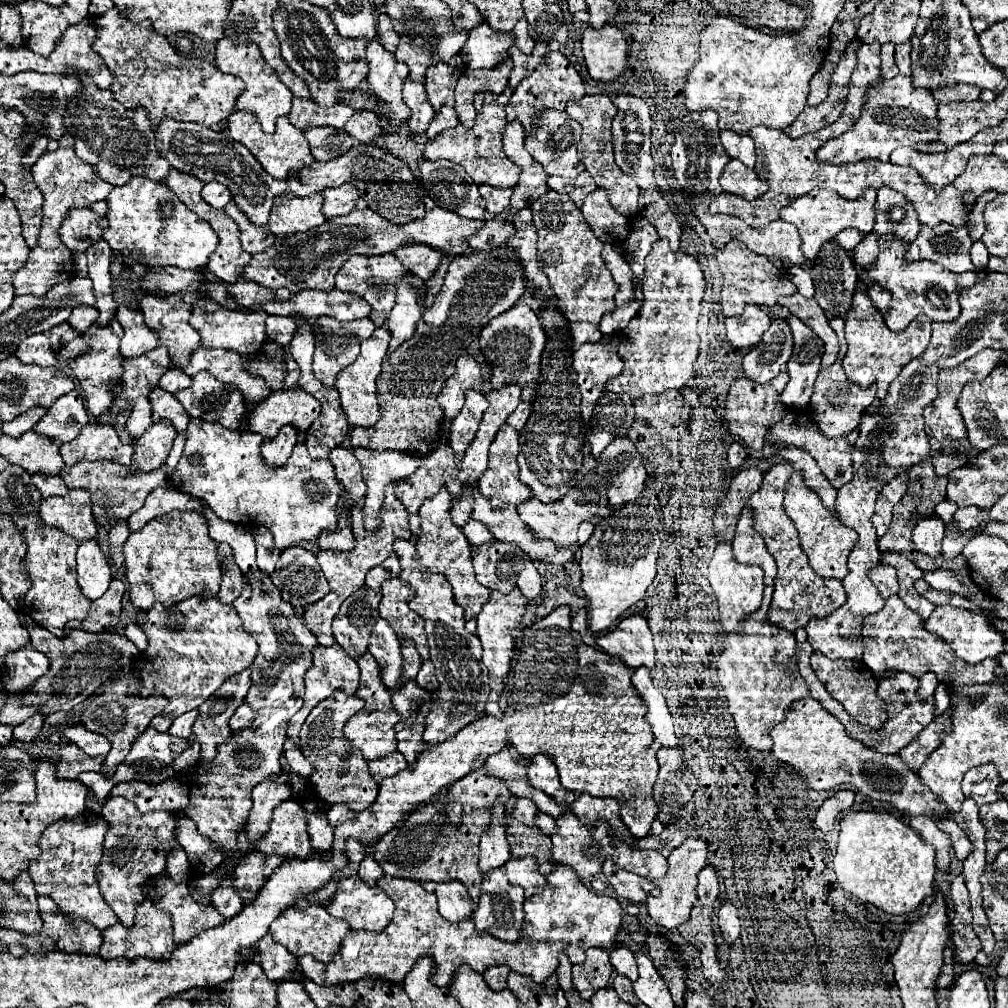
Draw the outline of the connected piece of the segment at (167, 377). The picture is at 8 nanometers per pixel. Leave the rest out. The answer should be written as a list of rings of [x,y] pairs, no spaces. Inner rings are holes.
[[[169,368],[169,370],[163,374],[161,382],[159,382],[159,386],[161,386],[163,390],[171,392],[171,394],[175,394],[177,390],[189,388],[189,384],[191,384],[191,378],[189,378],[183,370],[177,370],[177,368]]]

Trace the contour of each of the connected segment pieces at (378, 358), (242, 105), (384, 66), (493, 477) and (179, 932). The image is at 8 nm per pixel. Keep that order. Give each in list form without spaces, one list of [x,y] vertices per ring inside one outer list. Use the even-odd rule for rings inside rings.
[[[377,328],[371,338],[361,342],[361,352],[359,352],[357,360],[351,366],[347,366],[341,374],[337,374],[335,388],[337,388],[339,396],[341,396],[341,408],[347,414],[349,424],[353,424],[353,426],[369,428],[379,420],[379,406],[377,406],[377,396],[375,396],[375,380],[377,380],[377,376],[381,372],[381,362],[387,356],[389,340],[391,340],[391,332],[387,328]]]
[[[223,38],[217,42],[217,52],[215,52],[215,62],[219,66],[221,72],[229,72],[239,76],[241,80],[245,80],[247,88],[245,92],[241,92],[241,96],[237,98],[237,110],[249,110],[257,116],[257,120],[263,126],[263,132],[273,132],[275,130],[275,122],[279,116],[285,116],[291,110],[291,92],[289,88],[277,78],[277,74],[273,72],[273,68],[263,60],[261,52],[257,46],[253,44],[235,44],[229,38]]]
[[[377,40],[369,42],[367,62],[369,62],[367,74],[369,92],[381,100],[381,106],[385,108],[385,120],[391,126],[407,122],[409,106],[401,98],[403,82],[409,76],[407,66],[401,64],[395,58],[395,54],[387,52]]]
[[[503,424],[495,436],[495,440],[491,442],[491,450],[489,450],[489,466],[483,472],[483,476],[479,478],[479,490],[483,496],[487,496],[491,500],[493,506],[501,506],[501,504],[521,504],[525,500],[529,500],[533,494],[531,490],[519,482],[519,466],[517,466],[517,452],[519,452],[519,432],[515,428],[511,428],[509,424]]]
[[[167,874],[161,878],[149,878],[155,882],[153,896],[159,896],[155,906],[159,910],[167,910],[173,916],[173,930],[175,930],[175,944],[187,944],[199,932],[207,928],[215,928],[225,922],[225,918],[213,910],[197,902],[191,894],[187,884],[171,880]]]

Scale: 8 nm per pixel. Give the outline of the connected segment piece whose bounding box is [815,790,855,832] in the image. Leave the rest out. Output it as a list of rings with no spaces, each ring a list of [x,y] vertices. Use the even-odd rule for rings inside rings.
[[[841,790],[837,792],[835,796],[831,796],[829,800],[823,802],[823,806],[819,808],[817,812],[817,818],[815,818],[815,826],[823,832],[831,832],[835,828],[835,820],[853,806],[853,800],[855,800],[855,794],[851,790]]]

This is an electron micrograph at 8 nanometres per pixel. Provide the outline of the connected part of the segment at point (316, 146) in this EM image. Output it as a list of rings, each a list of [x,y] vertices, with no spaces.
[[[331,126],[309,128],[303,134],[311,146],[311,154],[315,160],[337,158],[337,156],[345,154],[355,144],[355,140],[345,130],[337,130]]]

